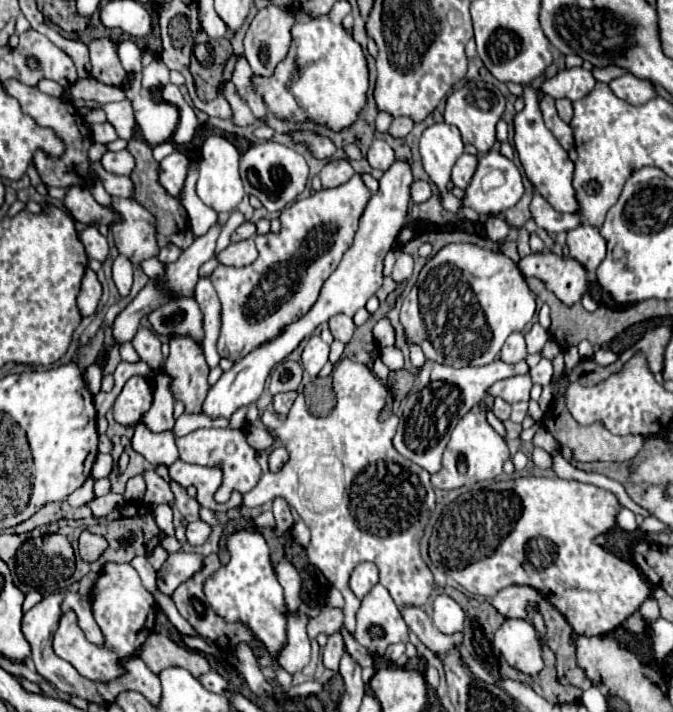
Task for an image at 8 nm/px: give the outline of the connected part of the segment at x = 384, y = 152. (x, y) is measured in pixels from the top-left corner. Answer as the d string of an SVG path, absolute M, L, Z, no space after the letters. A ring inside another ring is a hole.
M374 139L372 141L372 145L370 145L368 153L366 153L366 159L368 159L370 167L382 169L382 171L386 171L396 161L392 147L384 139Z

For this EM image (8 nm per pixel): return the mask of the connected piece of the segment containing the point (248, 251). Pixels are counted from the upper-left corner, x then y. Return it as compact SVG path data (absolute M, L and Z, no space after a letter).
M252 239L230 243L224 251L216 253L216 259L222 265L230 265L230 267L246 267L246 265L252 265L256 261L256 257L258 257L258 251L256 251Z

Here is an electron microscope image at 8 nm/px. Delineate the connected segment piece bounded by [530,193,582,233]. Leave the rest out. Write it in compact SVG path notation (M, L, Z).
M534 193L534 199L530 203L530 213L532 213L532 217L534 217L534 221L536 221L538 227L542 227L546 231L552 231L552 233L570 231L582 219L578 213L572 215L572 213L554 211L552 205L540 193Z

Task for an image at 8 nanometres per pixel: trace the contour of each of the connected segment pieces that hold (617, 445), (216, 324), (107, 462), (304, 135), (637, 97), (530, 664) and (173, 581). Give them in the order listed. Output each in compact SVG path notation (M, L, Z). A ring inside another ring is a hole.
M582 359L580 365L576 365L574 369L564 369L564 373L558 377L558 381L554 383L554 391L556 391L556 399L552 401L552 405L548 407L548 411L544 413L542 417L542 423L544 427L554 435L554 439L560 443L560 445L566 445L574 451L574 457L578 461L628 461L632 459L644 445L644 437L642 435L626 435L626 437L618 437L618 435L612 435L608 429L604 427L584 427L580 423L574 421L574 417L556 417L556 413L566 413L566 387L574 381L572 373L580 373L582 377L582 371L598 371L598 365L592 363L590 359Z
M208 277L198 281L194 299L200 305L202 315L204 315L204 353L206 353L206 363L210 367L216 367L218 361L220 361L220 355L216 351L216 341L218 341L218 335L220 335L222 307L220 307L220 299L216 295L216 289L212 287Z
M98 453L96 463L94 463L94 467L92 467L92 477L94 477L94 479L102 479L102 477L106 477L106 475L112 471L112 467L114 467L112 457Z
M308 131L292 133L292 139L304 143L308 149L312 149L314 157L318 157L318 159L326 159L336 151L334 143L328 137L320 137L320 135L314 135L314 133L308 133Z
M624 73L622 77L610 81L610 89L616 97L628 101L630 105L644 105L646 101L656 97L656 87L648 79L640 79L632 73Z
M506 619L494 635L494 645L514 669L530 677L540 675L544 669L540 637L526 619Z
M170 553L166 563L158 569L158 589L172 595L178 585L192 579L204 567L204 557L196 553Z

